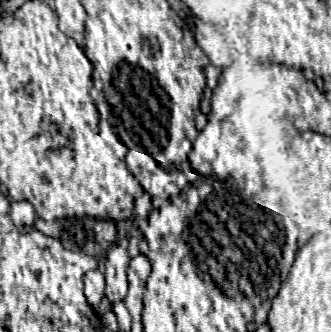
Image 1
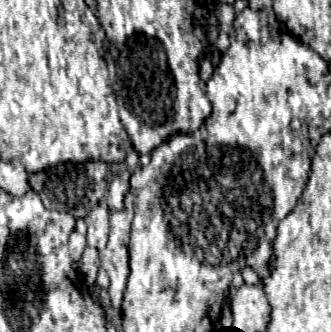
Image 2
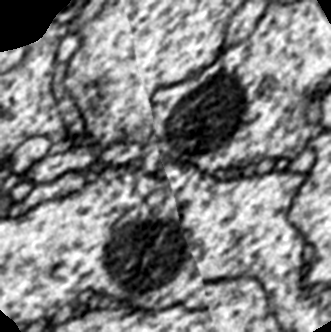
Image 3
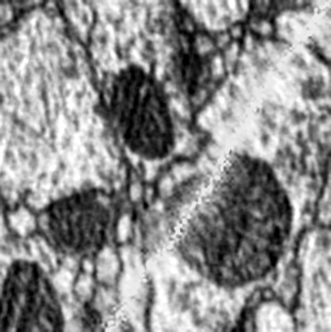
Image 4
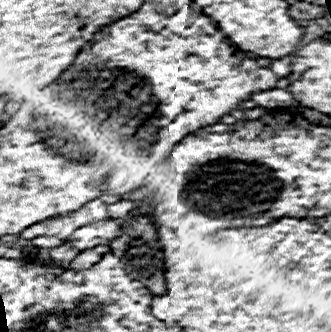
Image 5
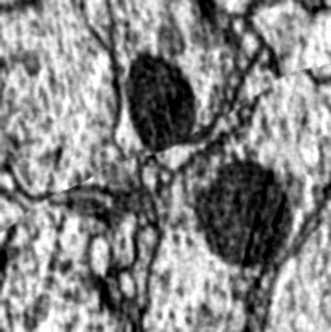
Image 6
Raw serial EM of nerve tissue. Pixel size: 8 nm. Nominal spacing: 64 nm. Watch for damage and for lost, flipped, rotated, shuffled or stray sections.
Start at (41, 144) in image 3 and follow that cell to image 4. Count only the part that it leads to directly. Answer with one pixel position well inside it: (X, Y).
(85, 287)

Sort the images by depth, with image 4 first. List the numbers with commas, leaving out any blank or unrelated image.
4, 2, 5, 1, 6, 3

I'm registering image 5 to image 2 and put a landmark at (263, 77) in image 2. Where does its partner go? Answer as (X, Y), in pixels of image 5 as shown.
(209, 77)

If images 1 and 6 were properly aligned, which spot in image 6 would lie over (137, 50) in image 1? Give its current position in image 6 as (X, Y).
(158, 43)

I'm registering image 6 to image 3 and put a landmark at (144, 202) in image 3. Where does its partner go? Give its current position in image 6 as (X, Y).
(201, 187)

